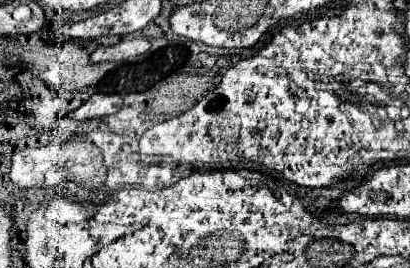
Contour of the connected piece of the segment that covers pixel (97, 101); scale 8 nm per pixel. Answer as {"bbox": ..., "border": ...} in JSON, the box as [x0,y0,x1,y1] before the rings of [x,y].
{"bbox":[69,93,123,121],"border":[[[97,93],[87,103],[83,103],[79,109],[71,111],[69,117],[75,119],[75,121],[89,121],[89,119],[113,115],[121,107],[123,107],[123,99],[119,95],[103,95],[103,93]]]}

